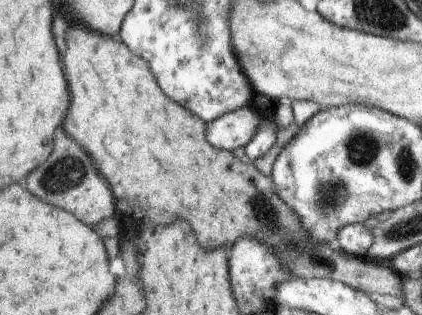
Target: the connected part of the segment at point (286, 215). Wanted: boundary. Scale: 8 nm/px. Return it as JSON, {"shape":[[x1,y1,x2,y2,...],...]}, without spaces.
{"shape":[[74,24,66,32,62,64,72,94,68,114,64,116,64,130,92,156,107,180,116,200,117,218,126,219,126,216,136,214,136,218,152,220,162,226,176,218,184,218,190,222,198,242,206,250,230,246,243,236,256,237,277,252,277,257,293,276,340,281,373,297,379,294,403,296,404,277,390,264,355,257,332,245,314,243,302,228,298,216,275,193,273,180,258,171,252,162,240,161,233,152,212,146,206,136,207,123,175,100,170,100,158,88,149,62,136,56,116,38]]}

